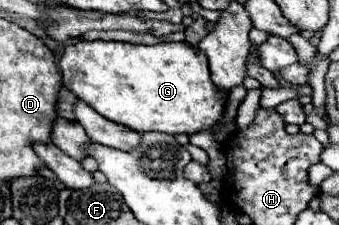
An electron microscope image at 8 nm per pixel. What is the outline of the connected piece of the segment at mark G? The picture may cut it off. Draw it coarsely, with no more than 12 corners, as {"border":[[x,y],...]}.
{"border":[[76,41],[62,83],[138,133],[200,133],[228,95],[188,43]]}

